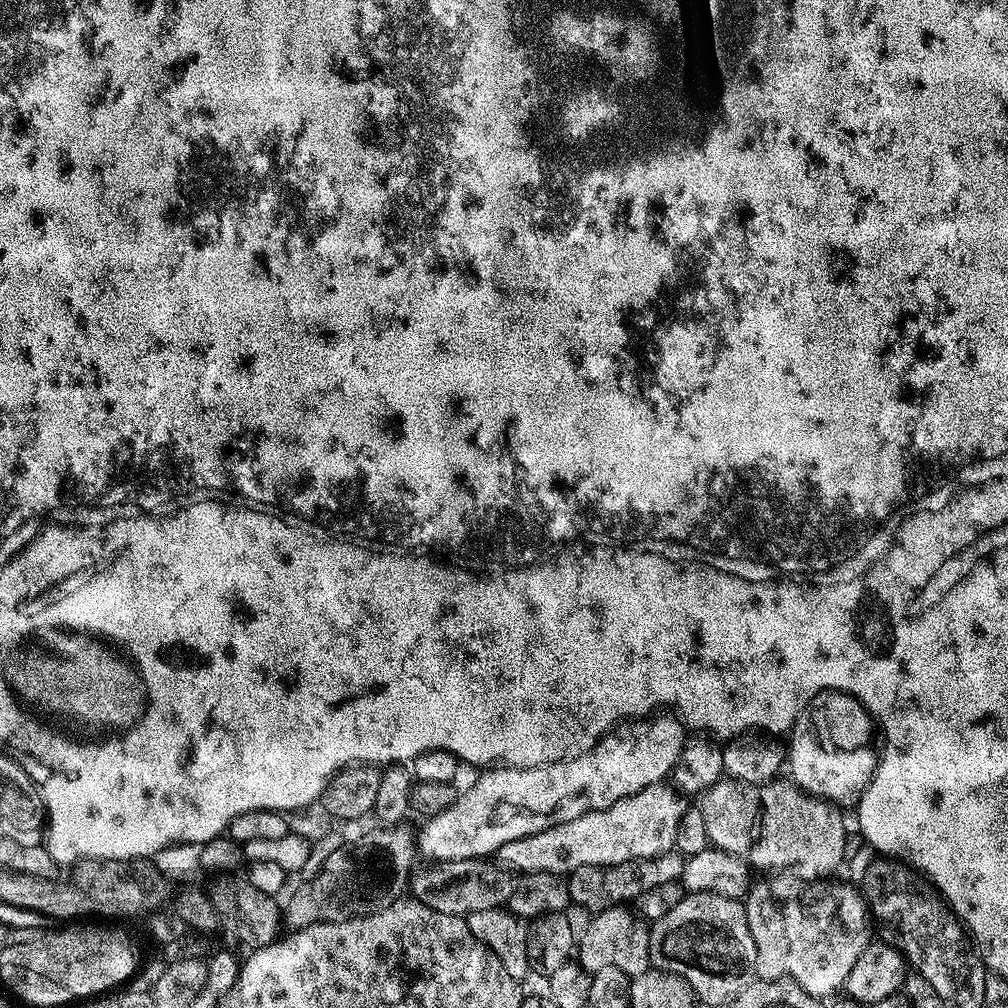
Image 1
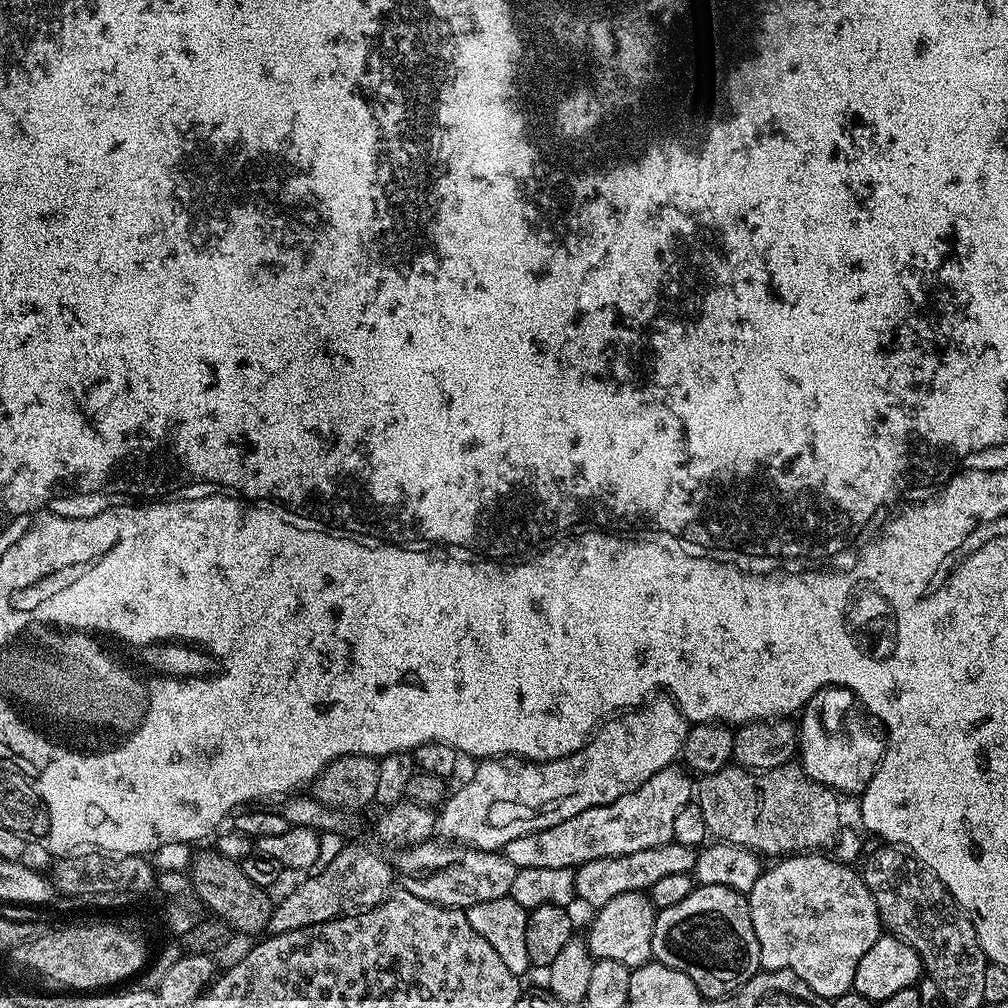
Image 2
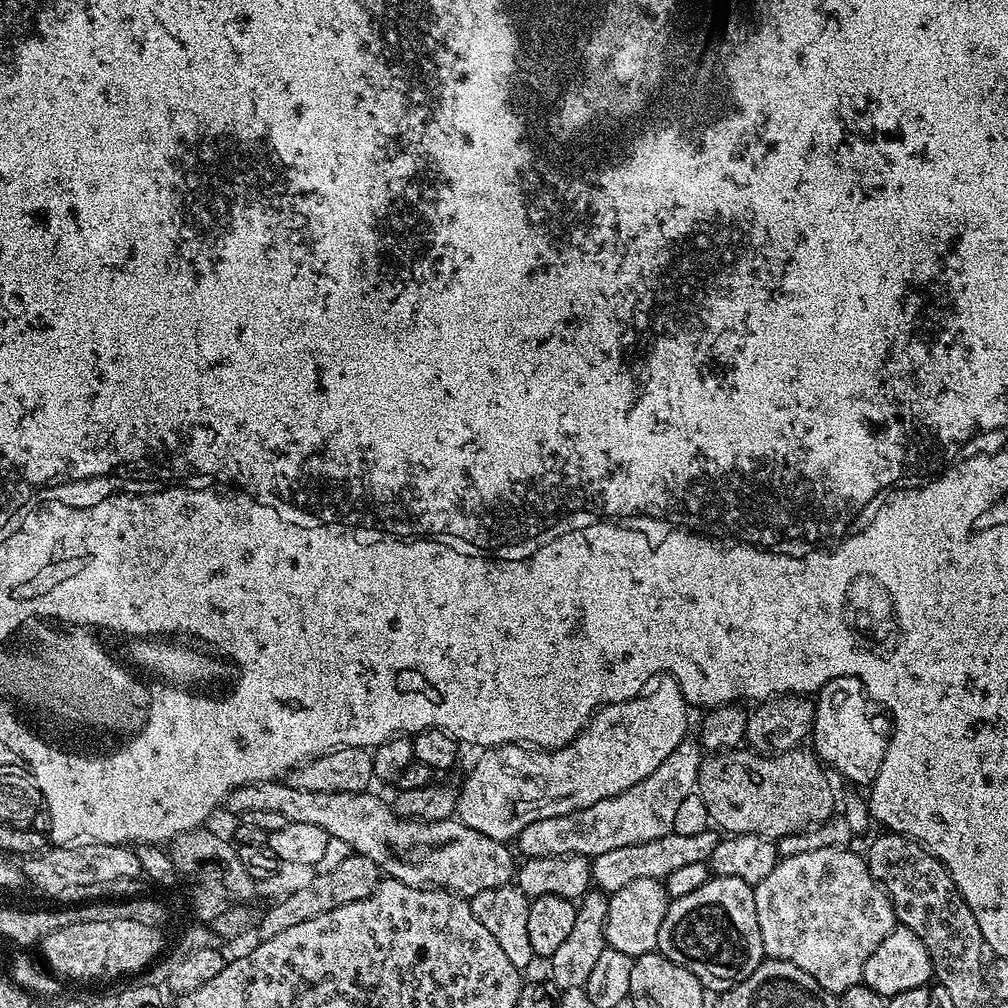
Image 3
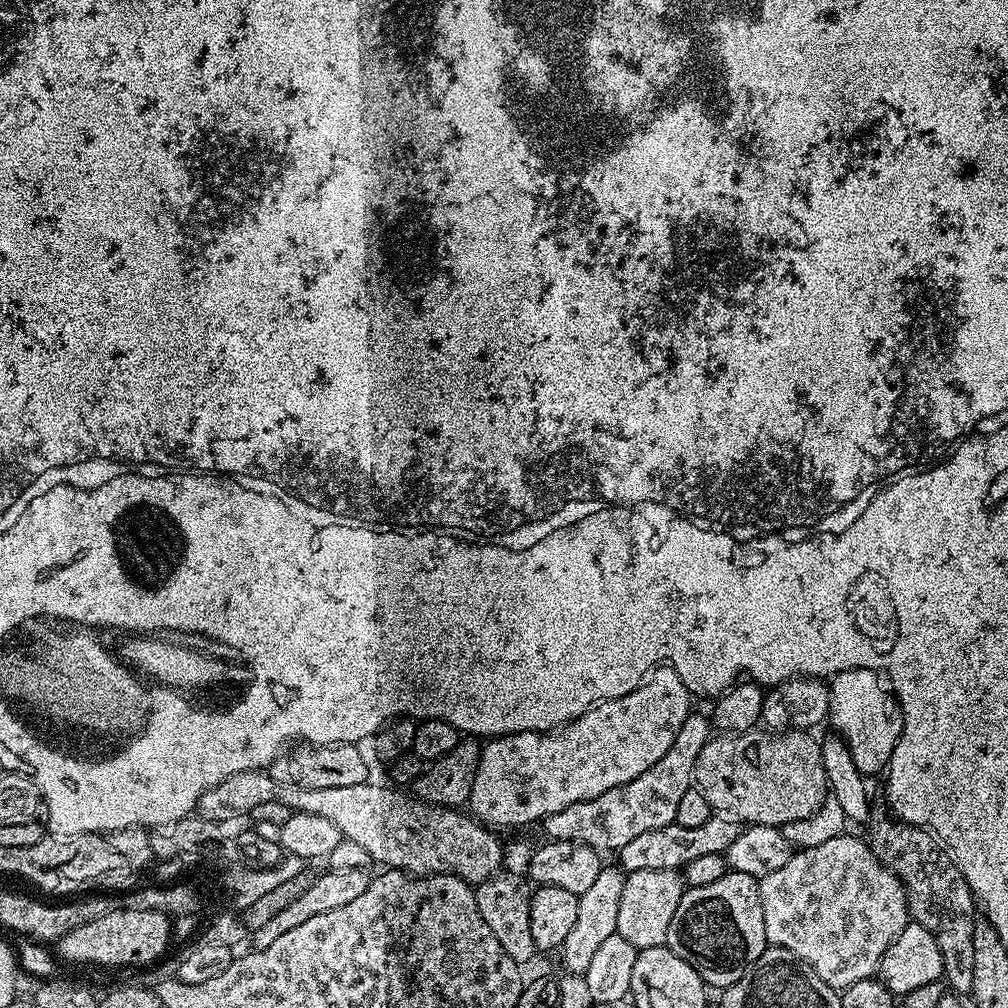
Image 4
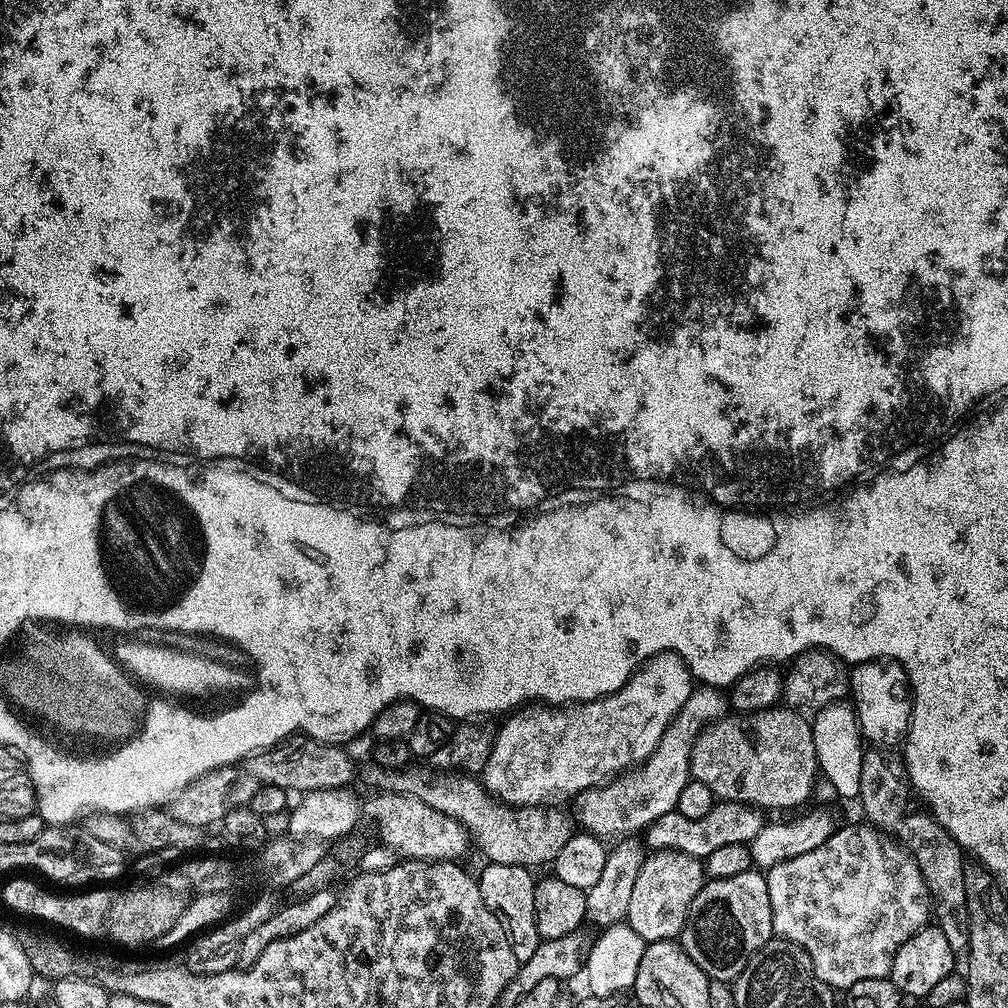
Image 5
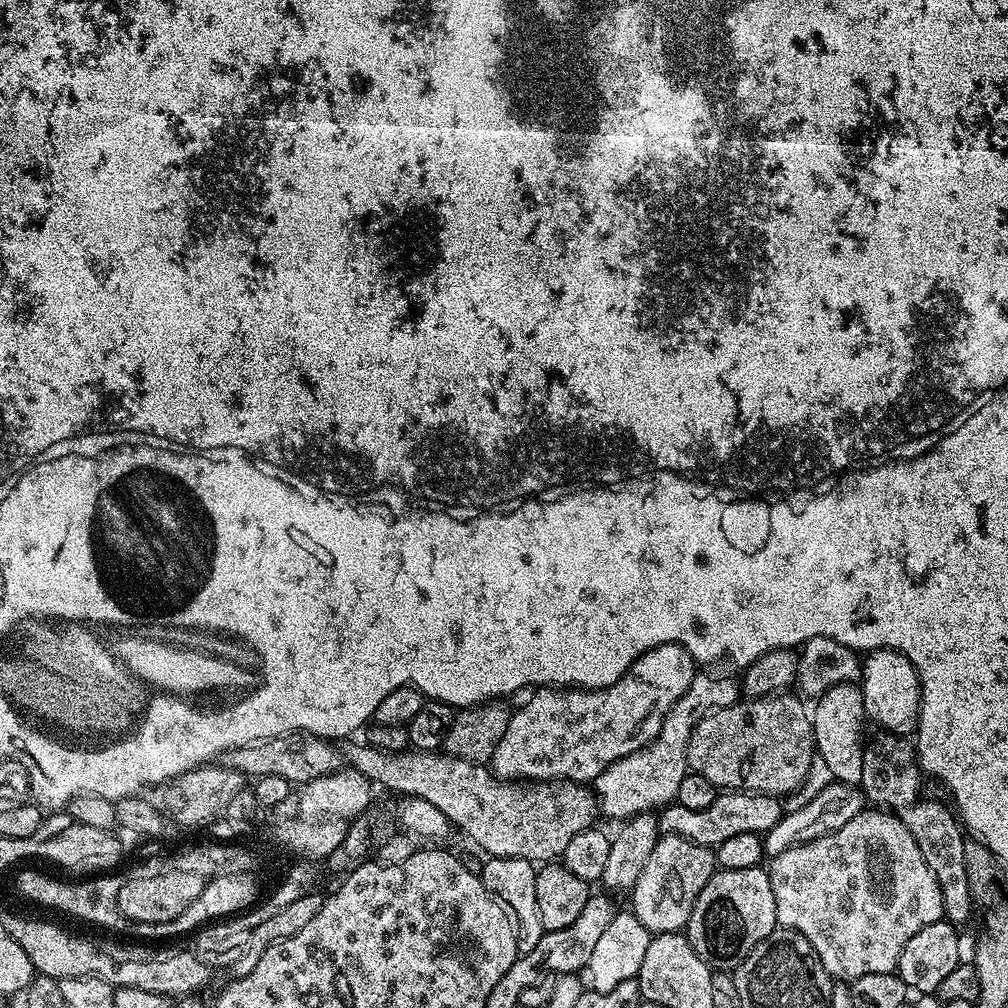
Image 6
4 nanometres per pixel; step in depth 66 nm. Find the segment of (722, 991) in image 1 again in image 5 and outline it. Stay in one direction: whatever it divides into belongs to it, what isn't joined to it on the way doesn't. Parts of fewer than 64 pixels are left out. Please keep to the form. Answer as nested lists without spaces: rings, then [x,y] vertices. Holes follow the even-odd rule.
[[[749,870],[742,874],[734,874],[734,878],[708,880],[701,886],[698,894],[690,902],[678,943],[686,954],[690,954],[690,958],[694,958],[694,966],[705,972],[709,981],[735,982],[742,970],[746,970],[753,954],[762,946],[766,946],[773,936],[767,875],[760,870]]]

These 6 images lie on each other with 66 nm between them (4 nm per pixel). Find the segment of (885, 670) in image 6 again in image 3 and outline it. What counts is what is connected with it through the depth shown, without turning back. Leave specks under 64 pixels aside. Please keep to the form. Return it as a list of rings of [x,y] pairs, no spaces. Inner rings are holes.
[[[853,676],[834,678],[820,687],[814,703],[816,713],[812,719],[810,740],[816,743],[816,755],[829,769],[837,768],[846,779],[864,786],[871,785],[888,749],[889,733],[885,725],[883,728],[878,721],[872,720],[873,709],[868,693],[864,691],[864,683]]]

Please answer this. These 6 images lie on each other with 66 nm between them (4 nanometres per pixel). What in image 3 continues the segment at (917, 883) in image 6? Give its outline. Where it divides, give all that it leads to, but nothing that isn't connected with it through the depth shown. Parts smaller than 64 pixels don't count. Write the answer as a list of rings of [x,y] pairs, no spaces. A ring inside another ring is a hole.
[[[812,848],[781,859],[755,886],[754,906],[758,910],[758,930],[762,930],[765,957],[794,962],[818,986],[833,994],[845,992],[864,979],[866,958],[878,950],[878,942],[897,927],[892,899],[870,874],[868,861],[856,852],[844,848]]]

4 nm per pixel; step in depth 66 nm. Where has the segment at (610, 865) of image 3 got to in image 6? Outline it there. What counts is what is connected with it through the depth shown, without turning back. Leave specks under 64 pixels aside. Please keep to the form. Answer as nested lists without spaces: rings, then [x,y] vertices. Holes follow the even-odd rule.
[[[724,790],[717,795],[706,810],[686,810],[678,803],[667,805],[659,813],[661,833],[669,836],[681,836],[695,844],[715,846],[734,838],[734,834],[763,834],[769,832],[780,821],[782,804],[777,797],[765,796],[763,792],[745,792],[743,790]]]

